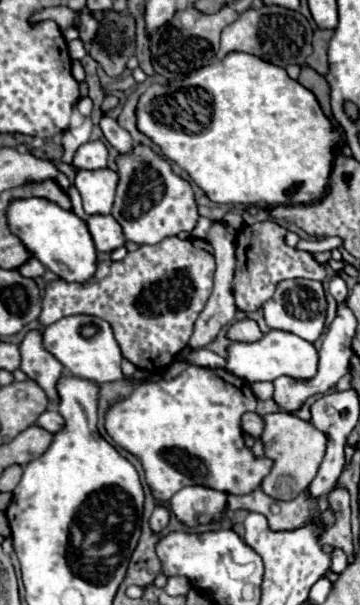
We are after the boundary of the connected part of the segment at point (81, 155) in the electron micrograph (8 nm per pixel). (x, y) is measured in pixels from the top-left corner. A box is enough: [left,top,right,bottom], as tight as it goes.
[74,142,108,170]

